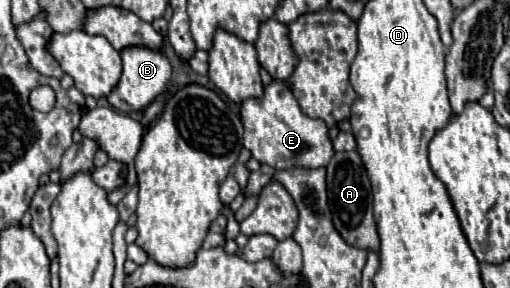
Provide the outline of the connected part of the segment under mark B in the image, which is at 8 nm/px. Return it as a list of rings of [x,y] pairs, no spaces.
[[[125,47],[121,51],[121,61],[123,61],[123,73],[115,89],[107,95],[107,101],[123,111],[123,113],[135,113],[147,107],[157,95],[165,91],[165,85],[171,77],[171,65],[169,59],[159,51],[151,47]]]

